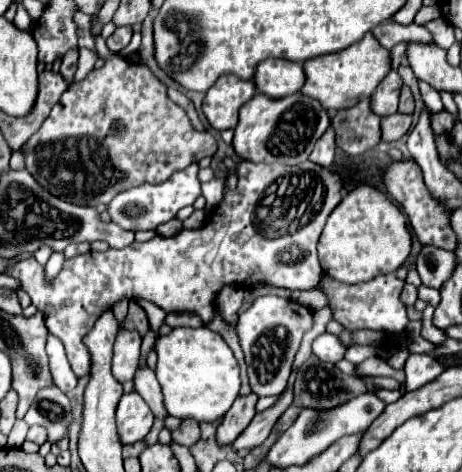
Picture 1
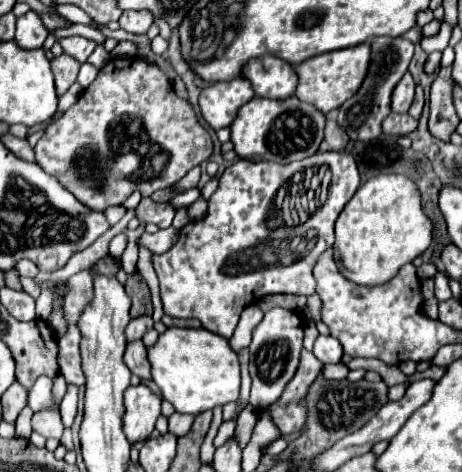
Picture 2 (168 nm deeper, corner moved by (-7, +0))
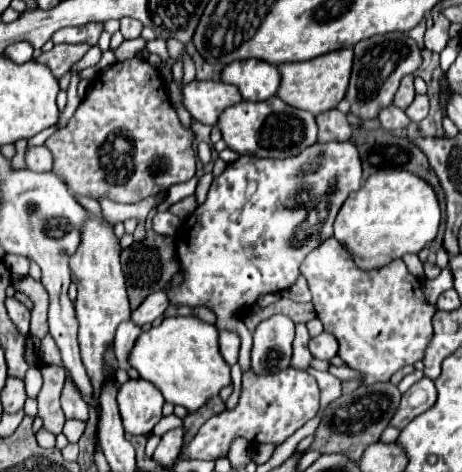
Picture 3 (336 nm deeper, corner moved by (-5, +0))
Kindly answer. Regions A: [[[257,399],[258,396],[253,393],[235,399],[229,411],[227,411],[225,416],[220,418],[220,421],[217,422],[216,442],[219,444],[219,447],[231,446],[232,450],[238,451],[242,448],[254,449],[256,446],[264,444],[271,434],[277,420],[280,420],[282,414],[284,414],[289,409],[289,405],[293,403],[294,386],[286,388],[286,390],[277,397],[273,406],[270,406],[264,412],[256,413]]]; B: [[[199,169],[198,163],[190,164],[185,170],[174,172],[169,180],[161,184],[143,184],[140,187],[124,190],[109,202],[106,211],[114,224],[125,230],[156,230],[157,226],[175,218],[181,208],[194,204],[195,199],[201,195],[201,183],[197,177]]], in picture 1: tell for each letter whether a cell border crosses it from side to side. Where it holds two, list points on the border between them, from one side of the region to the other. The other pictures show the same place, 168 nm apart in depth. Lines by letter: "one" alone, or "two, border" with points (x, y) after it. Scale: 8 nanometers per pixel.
A: two, border (255, 412), (243, 429), (231, 446)
B: one

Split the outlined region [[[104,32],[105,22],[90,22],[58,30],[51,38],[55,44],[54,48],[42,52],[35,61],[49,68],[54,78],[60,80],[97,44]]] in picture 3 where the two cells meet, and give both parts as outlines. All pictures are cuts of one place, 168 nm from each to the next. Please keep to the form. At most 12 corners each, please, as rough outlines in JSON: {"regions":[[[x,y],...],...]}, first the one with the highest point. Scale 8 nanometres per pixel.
{"regions":[[[90,22],[54,32],[55,45],[85,43],[95,46],[105,22]],[[62,43],[35,61],[60,80],[87,54],[85,43]]]}

